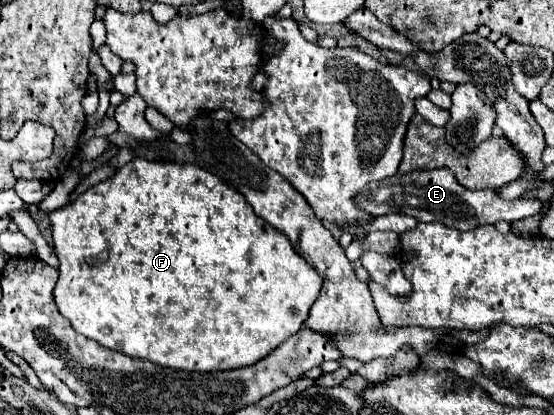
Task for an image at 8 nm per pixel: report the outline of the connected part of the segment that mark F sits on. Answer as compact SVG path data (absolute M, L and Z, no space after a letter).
M136 157L124 167L120 167L114 173L114 177L100 181L98 185L90 187L68 205L48 213L48 219L52 219L50 223L52 241L54 241L52 247L60 261L58 265L60 277L54 287L54 301L60 313L72 323L72 327L78 333L102 343L108 349L120 351L128 357L152 361L160 367L180 369L180 371L220 371L220 369L224 371L224 369L246 367L248 363L256 363L256 359L262 359L264 355L268 355L268 351L274 351L274 347L284 343L284 339L288 339L302 327L322 287L322 277L318 275L318 271L312 269L312 265L306 263L294 251L292 243L288 243L284 235L280 235L274 227L264 223L252 211L250 203L244 199L242 193L238 193L220 177L192 164Z

